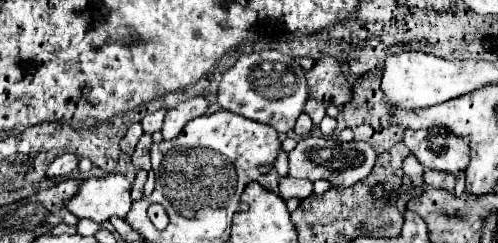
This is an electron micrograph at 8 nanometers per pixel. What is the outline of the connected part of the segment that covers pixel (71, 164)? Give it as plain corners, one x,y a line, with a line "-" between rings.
64,154
64,156
56,158
56,160
48,166
46,176
48,176
48,178
68,176
68,174
72,174
72,172
78,168
78,160
80,160
80,158
74,156
74,154

